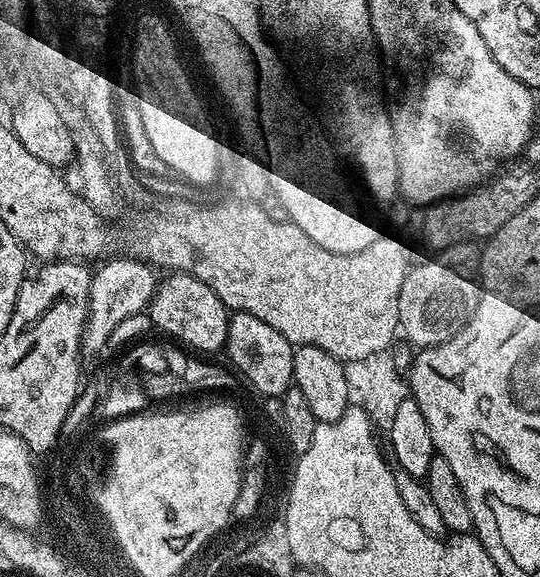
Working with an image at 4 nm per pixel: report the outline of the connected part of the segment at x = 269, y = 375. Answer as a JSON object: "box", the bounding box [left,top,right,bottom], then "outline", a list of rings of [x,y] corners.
{"box":[224,311,294,397],"outline":[[[246,311],[230,314],[224,354],[229,354],[230,361],[234,363],[232,366],[242,379],[264,394],[281,397],[289,387],[294,386],[293,348],[294,344],[288,343],[279,329],[271,329],[267,321],[259,321],[259,317],[251,317],[251,313]]]}

